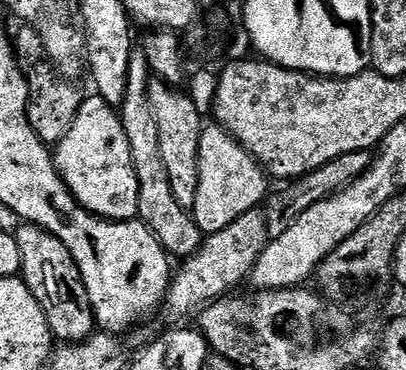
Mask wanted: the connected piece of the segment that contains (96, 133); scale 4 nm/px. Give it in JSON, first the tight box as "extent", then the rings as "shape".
{"extent":[55,96,139,222],"shape":[[[90,96],[82,101],[67,136],[56,143],[55,161],[58,174],[83,210],[110,222],[137,218],[139,180],[131,160],[131,144],[127,132],[123,132],[120,113],[107,100]]]}

